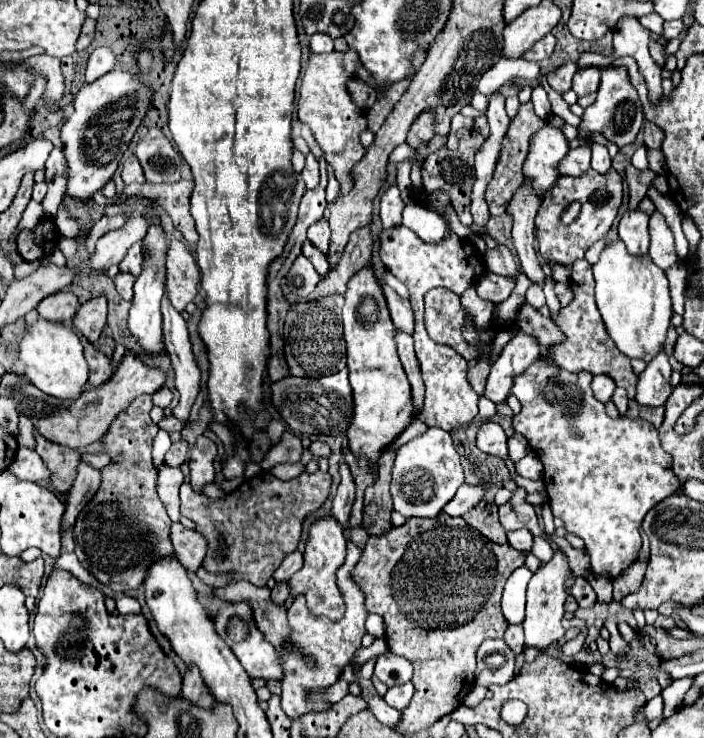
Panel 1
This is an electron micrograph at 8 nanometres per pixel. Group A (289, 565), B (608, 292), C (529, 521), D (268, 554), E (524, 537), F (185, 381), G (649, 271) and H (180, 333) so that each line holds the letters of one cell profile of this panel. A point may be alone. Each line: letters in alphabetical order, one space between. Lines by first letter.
A
B G
C
D
E
F H

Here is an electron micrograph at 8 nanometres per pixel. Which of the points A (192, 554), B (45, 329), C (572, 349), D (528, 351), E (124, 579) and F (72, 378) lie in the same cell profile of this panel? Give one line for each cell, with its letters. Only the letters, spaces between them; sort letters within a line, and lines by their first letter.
A
B F
C
D
E

